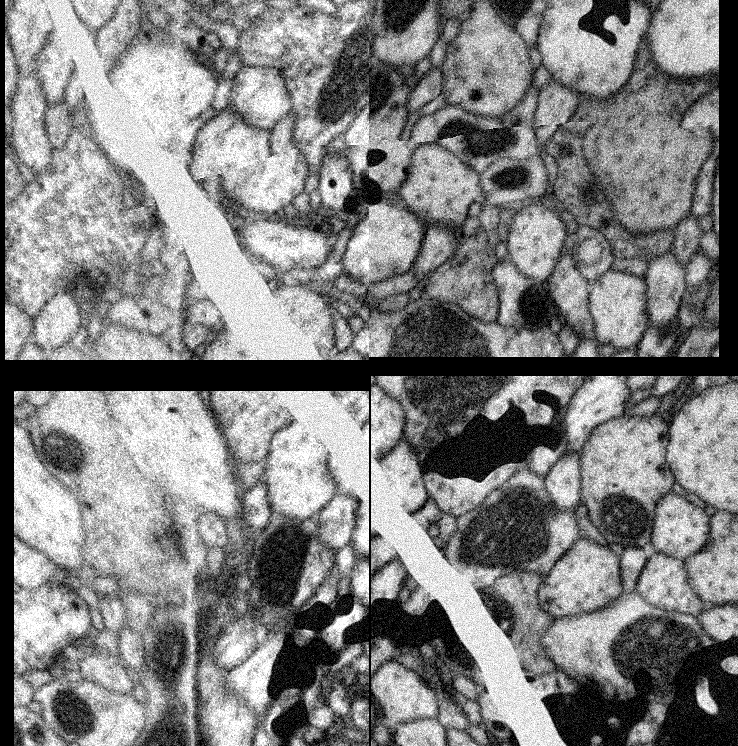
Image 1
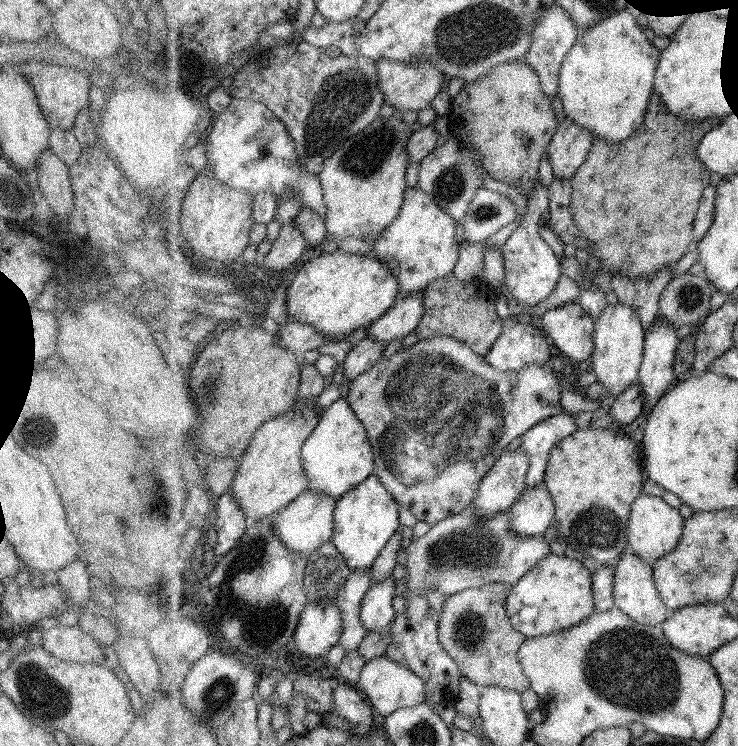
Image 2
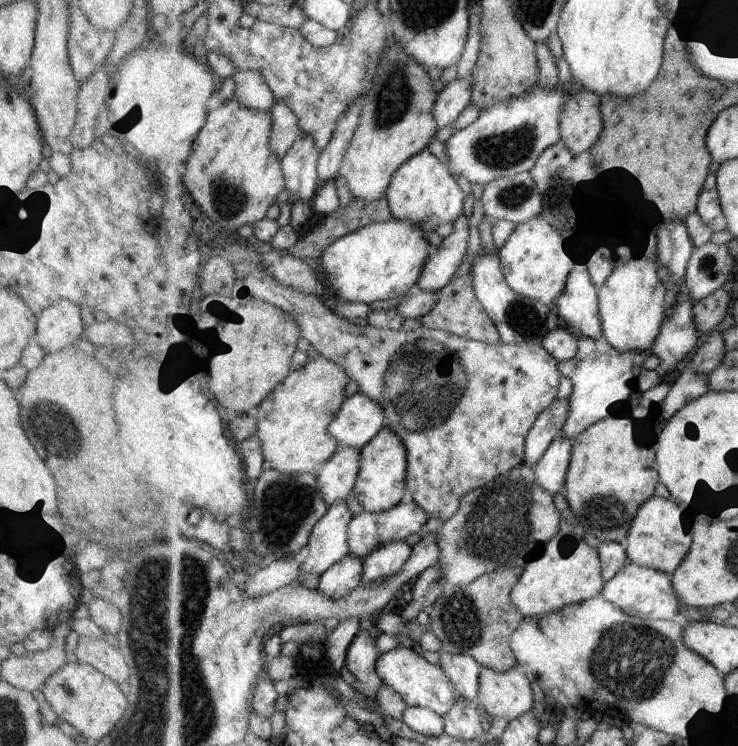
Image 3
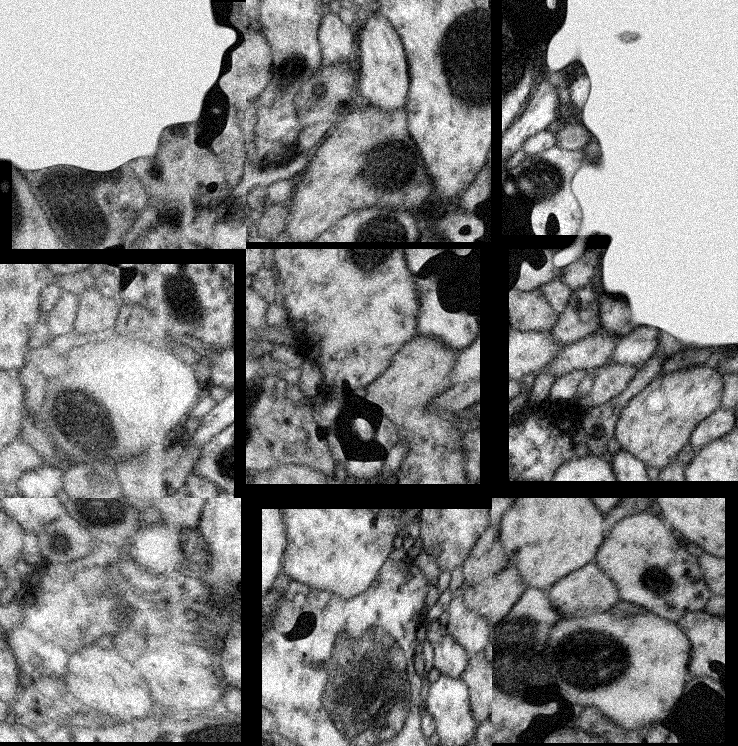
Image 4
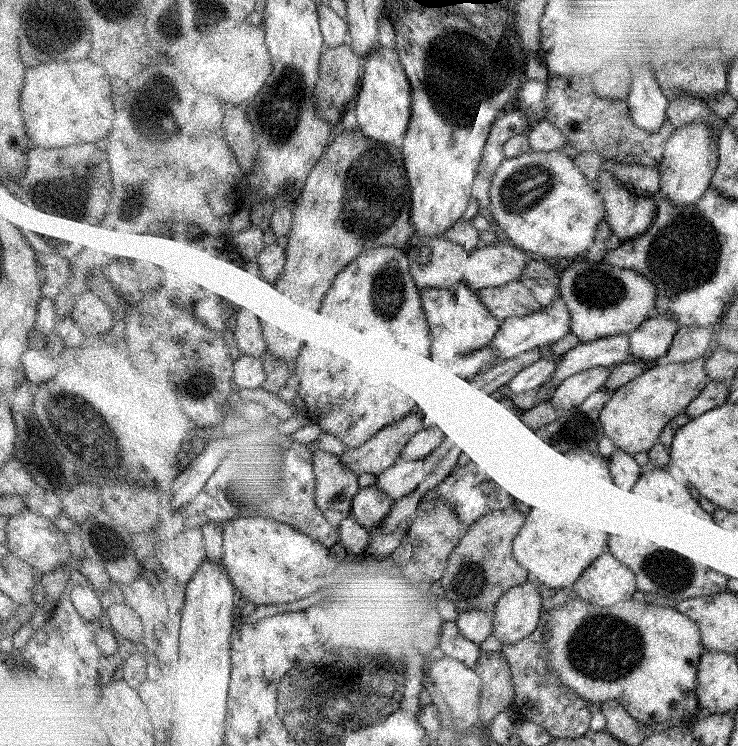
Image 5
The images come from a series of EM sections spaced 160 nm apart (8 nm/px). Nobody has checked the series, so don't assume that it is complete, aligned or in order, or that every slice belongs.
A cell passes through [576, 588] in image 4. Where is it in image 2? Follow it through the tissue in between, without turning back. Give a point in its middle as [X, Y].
[636, 593]

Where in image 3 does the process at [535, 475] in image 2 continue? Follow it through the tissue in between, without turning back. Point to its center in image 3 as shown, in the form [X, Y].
[604, 379]

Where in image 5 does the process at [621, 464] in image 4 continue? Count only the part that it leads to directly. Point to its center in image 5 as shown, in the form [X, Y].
[625, 471]

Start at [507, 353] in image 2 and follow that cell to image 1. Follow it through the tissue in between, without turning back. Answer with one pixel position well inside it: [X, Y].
[524, 301]

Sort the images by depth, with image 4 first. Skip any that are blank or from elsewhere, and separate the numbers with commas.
4, 5, 3, 1, 2

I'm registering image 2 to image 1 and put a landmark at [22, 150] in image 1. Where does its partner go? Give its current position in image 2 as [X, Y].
[41, 155]

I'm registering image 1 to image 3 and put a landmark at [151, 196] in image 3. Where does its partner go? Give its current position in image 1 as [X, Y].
[128, 193]

